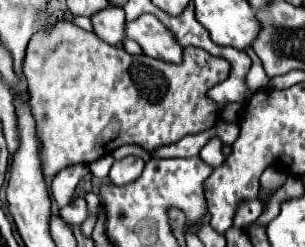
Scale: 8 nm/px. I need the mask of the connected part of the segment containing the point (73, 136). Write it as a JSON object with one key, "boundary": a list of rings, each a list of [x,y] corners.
{"boundary":[[[65,20],[37,30],[25,50],[23,74],[29,84],[37,134],[45,148],[45,180],[51,182],[57,172],[73,164],[91,164],[123,144],[137,144],[145,150],[155,150],[159,146],[173,144],[189,134],[213,128],[213,124],[217,122],[217,106],[207,98],[207,90],[223,82],[229,76],[229,68],[231,66],[227,60],[215,58],[195,46],[187,46],[183,50],[181,64],[169,64],[145,54],[133,56],[121,46],[105,44],[95,32],[87,32]]]}

